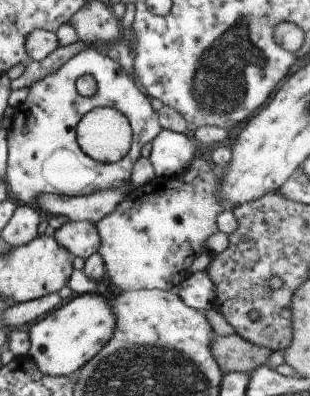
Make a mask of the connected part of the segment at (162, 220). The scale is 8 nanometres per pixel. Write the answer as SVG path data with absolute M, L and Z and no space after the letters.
M201 126L192 134L203 148L191 160L191 164L175 177L155 177L151 182L133 191L121 202L109 216L96 223L100 238L98 253L103 257L106 268L106 282L114 293L119 296L129 290L162 290L178 292L179 286L190 274L187 272L193 260L202 254L208 254L204 244L209 237L219 232L216 218L218 214L229 210L223 202L217 200L215 192L219 188L219 177L213 172L209 162L203 158L205 151L211 152L213 146L230 142L234 131L218 126Z

